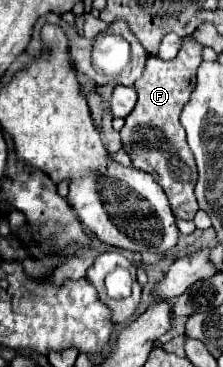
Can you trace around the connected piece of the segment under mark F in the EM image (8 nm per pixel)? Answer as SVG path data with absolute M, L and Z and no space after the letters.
M186 37L182 39L180 53L172 61L150 57L144 75L134 83L134 89L138 93L136 107L126 117L126 123L120 131L122 147L132 157L132 165L136 169L148 171L150 175L156 175L154 179L166 191L174 215L182 219L192 219L198 211L194 197L194 185L198 177L196 163L186 143L184 127L180 125L180 113L190 101L190 93L196 87L196 69L202 63L202 49L204 47L194 37Z

